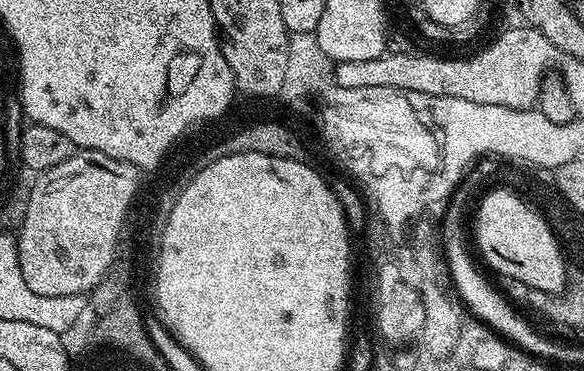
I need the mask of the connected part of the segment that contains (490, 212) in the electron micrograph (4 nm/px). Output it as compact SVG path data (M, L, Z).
M491 188L487 192L487 197L483 199L478 205L478 222L474 225L474 237L478 240L478 249L482 252L482 257L495 269L498 273L503 273L504 278L509 279L511 282L518 282L520 284L526 284L529 288L539 288L540 291L548 293L561 293L566 286L566 270L568 268L567 259L558 258L558 250L554 249L554 243L556 241L549 241L546 229L551 225L549 220L542 218L532 206L529 205L525 200L523 201L513 201L513 199L508 199L506 193L498 193L494 188Z

